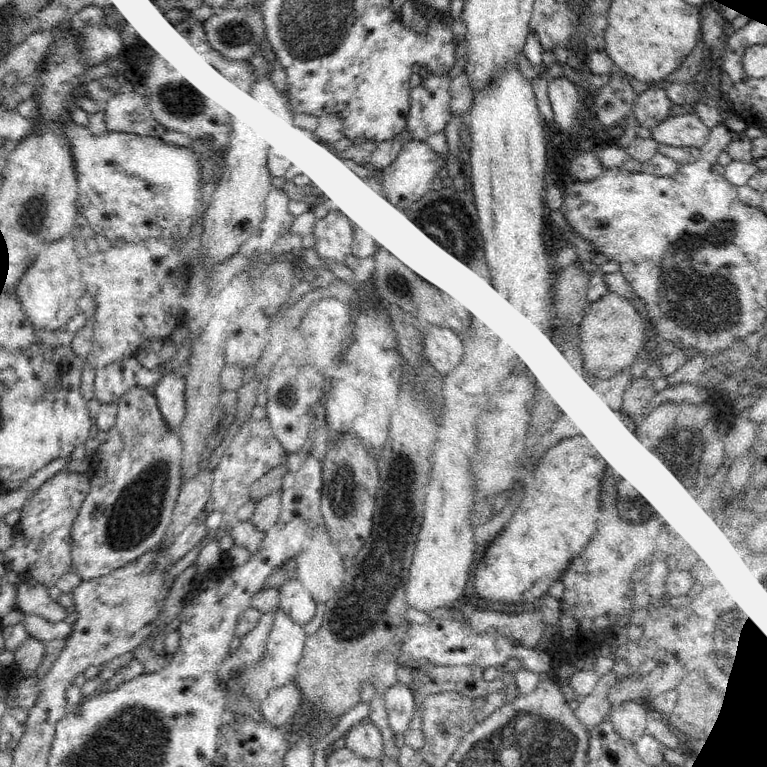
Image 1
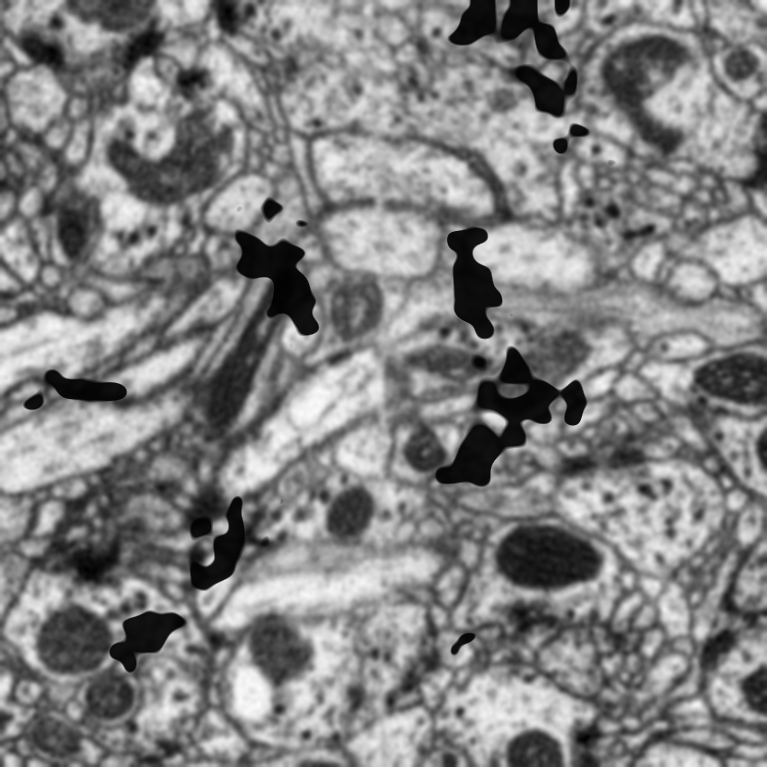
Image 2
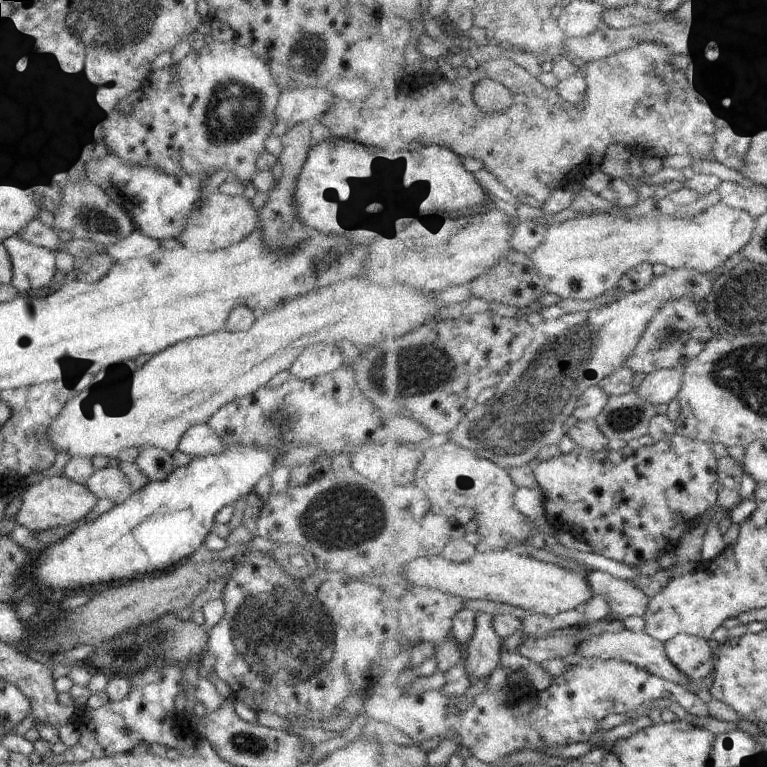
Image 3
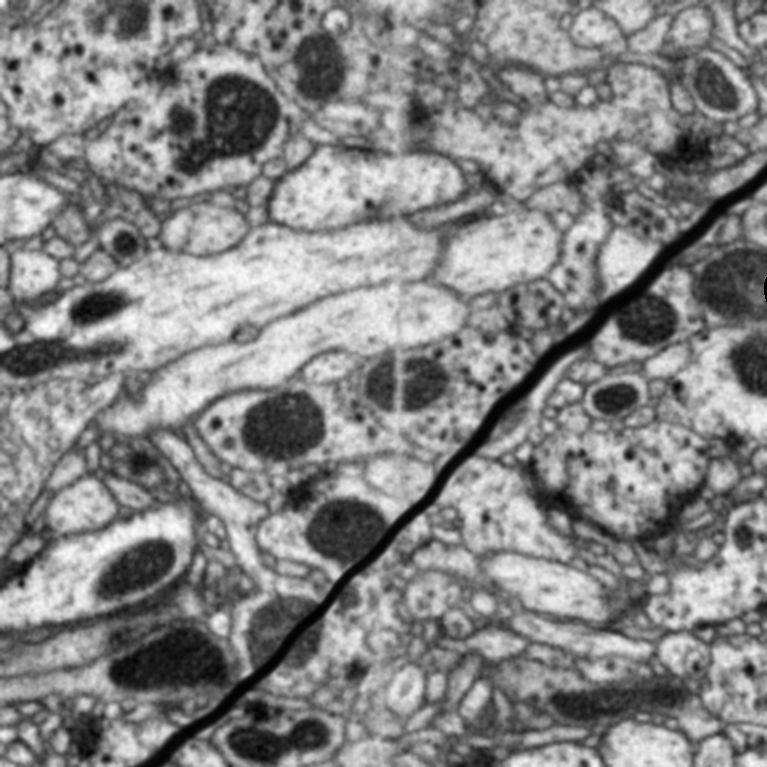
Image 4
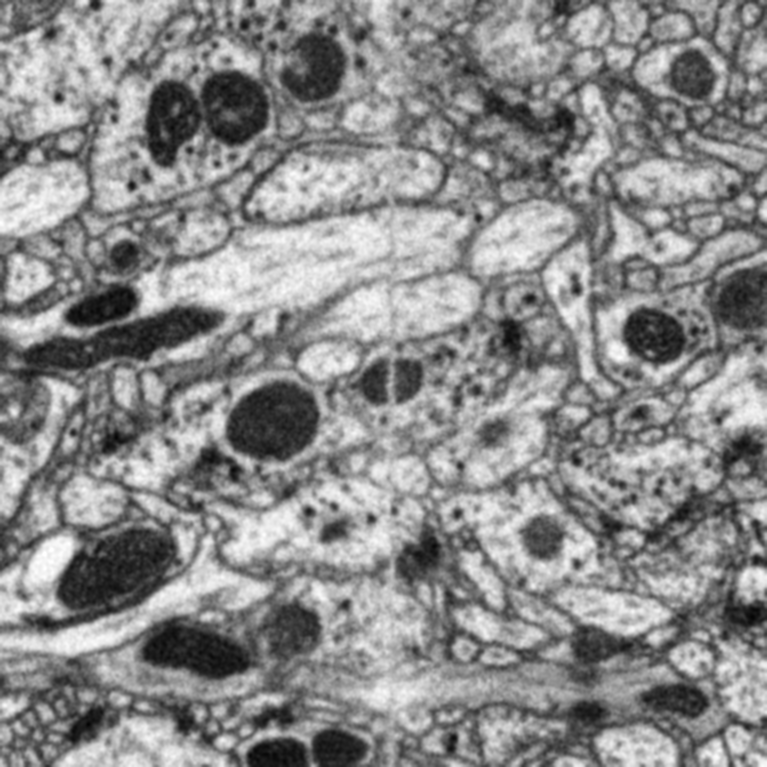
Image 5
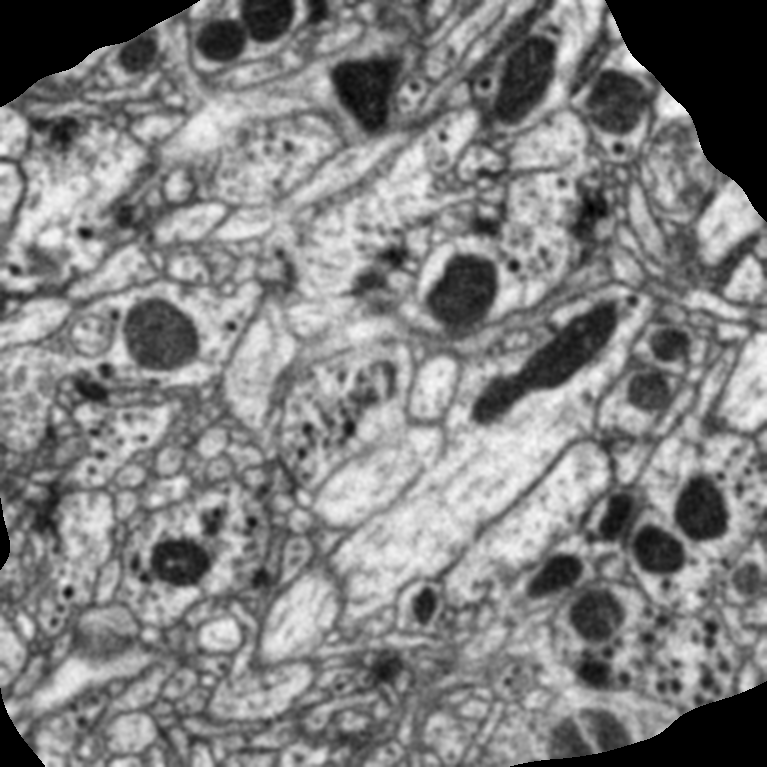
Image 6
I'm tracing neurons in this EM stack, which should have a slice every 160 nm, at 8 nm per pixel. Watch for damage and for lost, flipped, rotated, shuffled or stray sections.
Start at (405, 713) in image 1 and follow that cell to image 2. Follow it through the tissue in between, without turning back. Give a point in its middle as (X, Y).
(646, 265)

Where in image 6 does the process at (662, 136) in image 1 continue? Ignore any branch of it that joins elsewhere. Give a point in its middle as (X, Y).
(748, 284)

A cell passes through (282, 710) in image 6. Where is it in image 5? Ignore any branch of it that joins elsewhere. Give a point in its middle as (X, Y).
(658, 181)

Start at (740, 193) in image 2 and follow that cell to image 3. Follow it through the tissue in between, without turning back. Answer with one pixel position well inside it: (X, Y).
(757, 201)

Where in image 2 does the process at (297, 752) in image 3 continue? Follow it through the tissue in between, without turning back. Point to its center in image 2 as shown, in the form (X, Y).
(217, 739)

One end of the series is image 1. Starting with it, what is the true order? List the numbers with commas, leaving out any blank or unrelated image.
1, 2, 3, 4, 5, 6

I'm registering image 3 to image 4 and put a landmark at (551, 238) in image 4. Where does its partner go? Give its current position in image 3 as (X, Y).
(540, 227)

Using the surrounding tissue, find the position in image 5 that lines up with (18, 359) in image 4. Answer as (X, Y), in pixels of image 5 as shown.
(15, 356)

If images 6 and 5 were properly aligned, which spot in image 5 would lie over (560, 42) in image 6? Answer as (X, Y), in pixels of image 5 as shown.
(56, 585)

